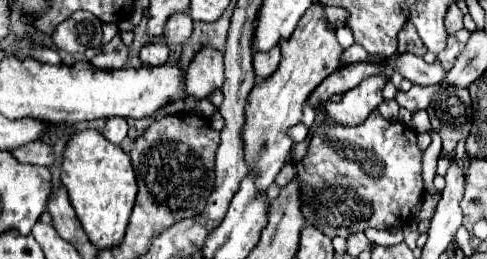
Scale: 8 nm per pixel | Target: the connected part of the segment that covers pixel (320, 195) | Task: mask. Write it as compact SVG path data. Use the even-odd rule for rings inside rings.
M375 110L363 124L351 128L331 128L323 124L311 136L311 146L307 156L297 164L297 178L303 186L303 214L307 224L319 228L329 238L351 236L363 232L365 228L387 230L393 226L403 226L409 220L411 208L417 206L425 192L423 176L423 150L417 146L417 134L401 122L389 122Z

